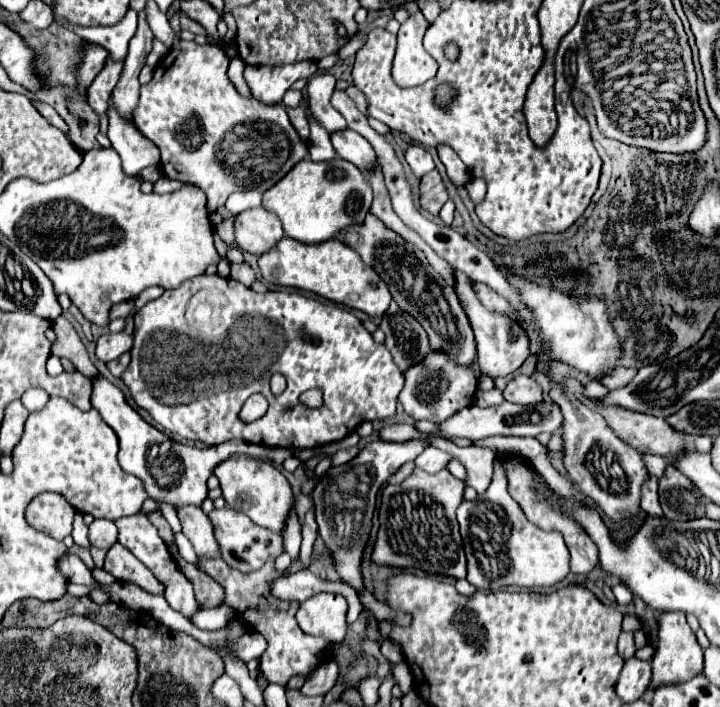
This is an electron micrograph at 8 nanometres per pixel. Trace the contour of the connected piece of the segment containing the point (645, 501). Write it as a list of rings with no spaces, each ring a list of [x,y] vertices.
[[[649,475],[647,481],[643,483],[643,489],[641,489],[641,509],[649,515],[655,515],[655,517],[661,517],[663,511],[659,507],[659,497],[657,497],[657,477],[655,475]]]

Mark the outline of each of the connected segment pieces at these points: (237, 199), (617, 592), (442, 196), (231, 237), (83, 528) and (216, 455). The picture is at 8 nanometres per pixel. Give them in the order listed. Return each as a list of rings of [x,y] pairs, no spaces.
[[[239,191],[239,193],[233,193],[227,199],[227,203],[225,203],[225,207],[233,215],[237,215],[237,213],[241,213],[245,209],[251,209],[251,207],[259,207],[259,205],[261,205],[261,193],[259,191]]]
[[[621,583],[613,587],[613,595],[615,595],[617,605],[629,605],[633,601],[633,593],[625,585],[621,585]]]
[[[433,169],[431,173],[427,173],[427,175],[421,177],[419,203],[431,215],[439,215],[439,209],[443,207],[445,201],[447,201],[447,189],[445,189],[445,185],[443,185],[437,169]]]
[[[235,216],[223,221],[215,229],[220,238],[228,245],[231,245],[235,242],[234,221],[235,221]]]
[[[77,513],[75,515],[75,521],[73,521],[73,539],[77,545],[83,545],[83,547],[89,547],[89,541],[87,541],[87,525],[83,523],[83,515]]]
[[[97,377],[93,381],[91,403],[101,413],[103,421],[119,437],[117,459],[119,459],[121,469],[125,473],[131,473],[131,475],[139,477],[151,499],[155,499],[157,503],[169,503],[175,509],[179,509],[183,505],[197,505],[199,507],[207,499],[207,491],[209,491],[207,489],[207,479],[209,479],[209,475],[213,473],[213,469],[221,461],[229,459],[235,453],[243,453],[243,455],[257,457],[257,459],[269,459],[277,465],[281,465],[287,457],[293,455],[289,449],[269,449],[269,447],[261,447],[261,445],[249,445],[245,441],[229,441],[229,443],[221,443],[217,447],[209,447],[209,449],[197,449],[197,447],[191,447],[191,445],[181,445],[181,443],[169,439],[159,429],[145,423],[141,419],[141,415],[127,405],[121,389],[117,389],[105,377]]]

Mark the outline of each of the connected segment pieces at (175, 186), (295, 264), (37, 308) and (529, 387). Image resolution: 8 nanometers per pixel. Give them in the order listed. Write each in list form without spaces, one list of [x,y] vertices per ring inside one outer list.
[[[165,175],[159,177],[159,181],[155,181],[155,193],[173,193],[173,191],[179,191],[183,187],[187,187],[189,183],[183,183],[183,181],[175,181],[175,179],[169,179]]]
[[[283,237],[271,251],[263,253],[257,263],[265,283],[279,285],[279,287],[305,289],[329,301],[365,311],[371,317],[381,317],[391,303],[391,293],[387,285],[383,283],[383,279],[369,265],[365,265],[351,247],[343,245],[337,239],[307,245],[307,243],[299,243],[295,239]]]
[[[39,277],[37,299],[35,299],[33,307],[31,307],[31,313],[39,315],[43,319],[49,319],[49,321],[55,321],[61,315],[61,305],[57,301],[55,289],[53,289],[51,281],[45,279],[45,277]]]
[[[519,375],[513,381],[509,381],[509,385],[503,391],[503,397],[517,405],[533,405],[533,403],[543,401],[541,393],[543,393],[541,387],[531,377]]]

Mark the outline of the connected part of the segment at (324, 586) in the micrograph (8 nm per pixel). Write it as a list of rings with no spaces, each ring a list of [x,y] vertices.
[[[299,571],[293,573],[289,577],[279,577],[275,581],[271,581],[269,585],[271,595],[283,601],[297,601],[303,603],[307,601],[311,595],[321,593],[321,591],[331,591],[331,593],[343,593],[347,597],[349,605],[347,612],[347,623],[357,620],[361,613],[361,603],[357,599],[357,593],[353,591],[353,587],[349,585],[341,585],[341,583],[331,583],[331,581],[323,581],[317,579],[311,571]]]

